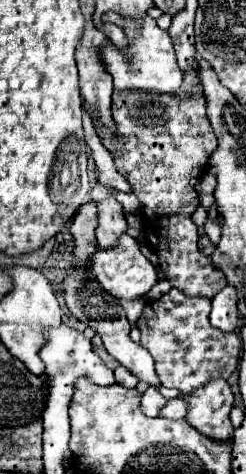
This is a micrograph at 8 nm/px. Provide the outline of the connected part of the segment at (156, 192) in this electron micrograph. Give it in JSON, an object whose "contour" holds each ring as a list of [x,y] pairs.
{"contour":[[[196,85],[196,93],[192,97],[114,91],[112,117],[118,127],[116,141],[108,129],[100,129],[100,125],[96,125],[96,131],[104,147],[112,153],[116,169],[132,185],[142,203],[144,231],[158,253],[166,279],[172,287],[188,295],[212,299],[226,285],[224,273],[212,265],[210,257],[198,251],[198,227],[192,221],[192,213],[200,205],[194,187],[200,173],[206,171],[208,157],[218,147],[214,129],[206,115],[206,99],[202,97],[200,85]]]}

